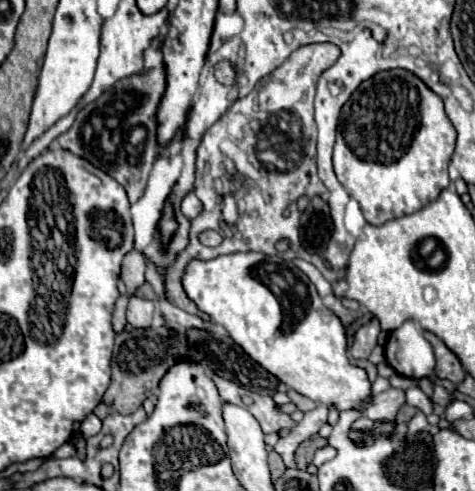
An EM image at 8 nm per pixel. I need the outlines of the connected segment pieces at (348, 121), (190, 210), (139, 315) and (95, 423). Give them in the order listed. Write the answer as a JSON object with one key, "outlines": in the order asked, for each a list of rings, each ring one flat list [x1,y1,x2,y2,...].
{"outlines":[[[403,68,383,70,383,72,377,72,371,80,365,80,365,82,351,94,351,98,347,100,347,104,343,106,341,118,339,118,339,126,337,126,335,150,333,150,333,168,335,168,335,174,337,174,339,182,343,184,343,188,359,202,365,220,367,220,369,224,379,226,379,224,385,224,385,222,389,222,389,220,395,220,395,218,401,218,401,216,419,212,419,210,425,208,429,202,437,200,437,196,451,184,449,174,447,174,447,168,449,168,451,154,453,154,453,150,455,150,455,140,457,140,457,132,455,132,451,120,449,120,447,114,445,114,443,100,441,100,435,92,431,92,431,88,427,88,427,84,423,84,423,80,419,80,413,72,407,72,407,70,403,70]],[[191,192,191,194,187,194,187,196,183,198,183,202,181,202,181,210,183,210,183,214,185,214,187,218,195,218,195,216,201,214,203,204,201,204,201,200]],[[132,295,127,308,127,322,135,328,149,328,153,312,155,312,155,304,151,300]],[[87,414,83,420,81,420,81,426,79,426,79,432,83,438,89,438,93,434,97,434,101,430,101,420,95,416,95,414]]]}

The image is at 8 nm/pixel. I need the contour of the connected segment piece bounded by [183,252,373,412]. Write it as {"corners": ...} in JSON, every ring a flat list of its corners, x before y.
{"corners":[[237,252,219,256,215,260,193,260,183,276,183,286,187,296,211,316,215,324,227,328,231,338,265,370,275,374,283,384,293,388,295,392,321,402,325,406,333,406,335,410,351,410,371,406,371,382,367,372,351,362,347,354,347,332,341,320,319,302,319,294,311,280,289,260,281,256,265,256,257,252]]}

